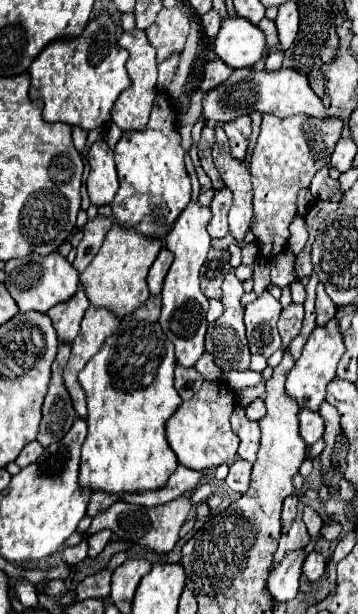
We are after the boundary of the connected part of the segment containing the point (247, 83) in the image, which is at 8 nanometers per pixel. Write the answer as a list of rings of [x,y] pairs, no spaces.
[[[235,69],[233,75],[219,85],[217,89],[209,91],[203,99],[203,115],[207,117],[207,125],[215,127],[215,123],[227,123],[239,115],[249,115],[251,111],[259,113],[273,113],[277,117],[291,117],[291,115],[309,115],[315,119],[327,119],[327,109],[323,101],[311,89],[307,75],[295,73],[293,69],[281,69],[275,73],[255,71],[255,69]]]

